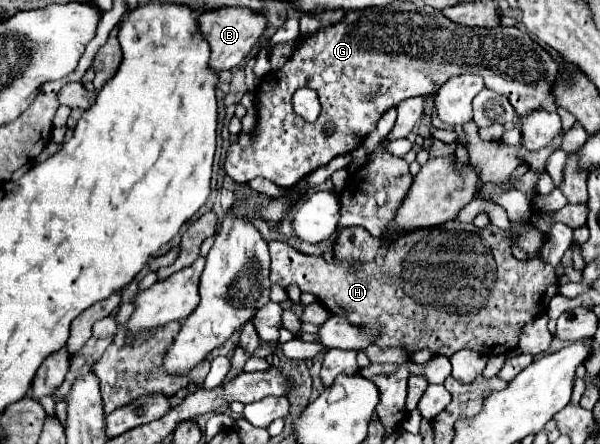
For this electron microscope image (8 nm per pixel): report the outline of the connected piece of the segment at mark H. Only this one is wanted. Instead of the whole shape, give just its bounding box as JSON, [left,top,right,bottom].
[269,220,559,356]

